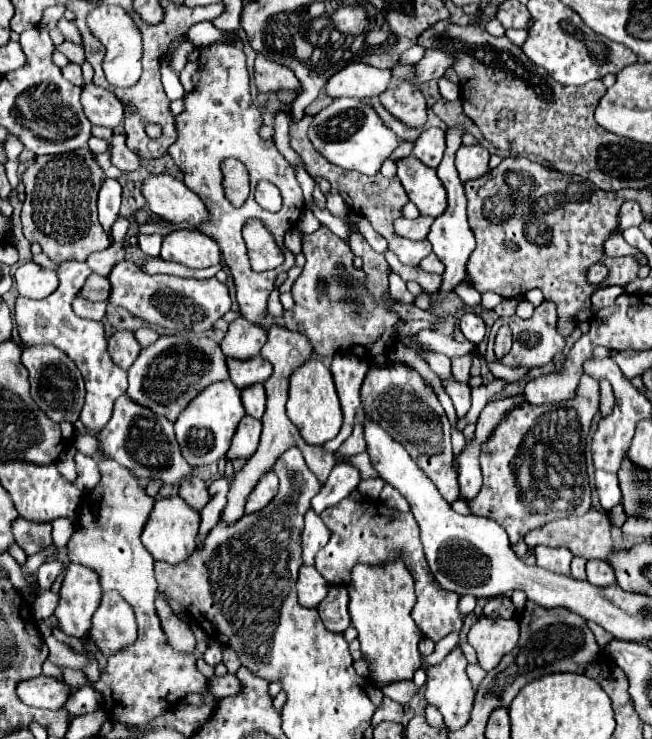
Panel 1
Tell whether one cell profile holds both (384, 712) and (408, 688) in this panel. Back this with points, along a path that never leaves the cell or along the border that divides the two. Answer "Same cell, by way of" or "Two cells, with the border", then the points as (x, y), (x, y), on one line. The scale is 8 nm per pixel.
Two cells, with the border (383, 696), (387, 696), (388, 698), (395, 700), (396, 702), (400, 702), (400, 704), (405, 704)

